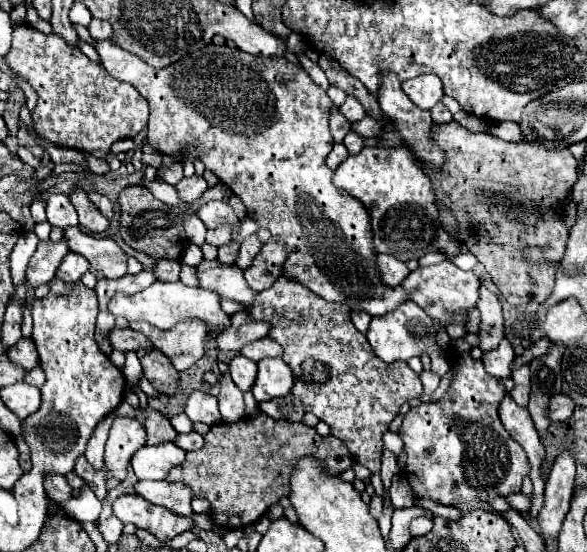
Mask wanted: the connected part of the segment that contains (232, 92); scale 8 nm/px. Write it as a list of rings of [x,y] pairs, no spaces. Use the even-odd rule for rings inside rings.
[[[109,39],[107,41],[99,41],[95,43],[95,49],[97,53],[101,55],[101,65],[107,69],[109,75],[113,75],[115,79],[119,81],[127,81],[131,83],[149,103],[149,133],[147,133],[147,141],[153,149],[157,149],[159,153],[163,155],[171,155],[175,161],[195,161],[195,159],[201,159],[205,163],[205,169],[209,169],[211,173],[215,173],[219,177],[219,181],[223,185],[227,185],[247,207],[247,213],[249,217],[259,225],[259,227],[267,227],[273,235],[273,239],[279,239],[279,241],[285,241],[287,249],[289,249],[289,259],[285,263],[285,271],[283,275],[285,277],[291,277],[291,279],[297,279],[299,283],[303,283],[305,287],[309,287],[313,293],[317,293],[319,297],[323,297],[325,301],[337,301],[337,303],[345,303],[349,305],[349,309],[353,311],[367,311],[369,315],[385,315],[393,309],[397,309],[401,303],[407,301],[407,293],[403,291],[403,287],[385,287],[381,281],[379,281],[379,275],[377,275],[377,269],[375,269],[375,249],[373,249],[373,231],[371,231],[371,219],[367,215],[367,209],[363,203],[359,203],[355,197],[347,195],[345,191],[339,191],[331,177],[333,177],[333,171],[325,165],[325,157],[329,155],[331,147],[333,147],[333,137],[331,137],[331,131],[329,131],[329,111],[331,111],[331,99],[327,97],[327,93],[315,85],[311,81],[311,77],[303,71],[301,65],[297,63],[289,63],[285,57],[255,57],[251,53],[245,53],[245,51],[239,51],[239,49],[231,49],[227,45],[219,47],[219,45],[205,45],[203,49],[183,57],[181,61],[169,65],[169,67],[163,67],[163,69],[155,69],[155,67],[149,67],[147,63],[143,63],[139,57],[131,55],[129,51],[113,45]]]

